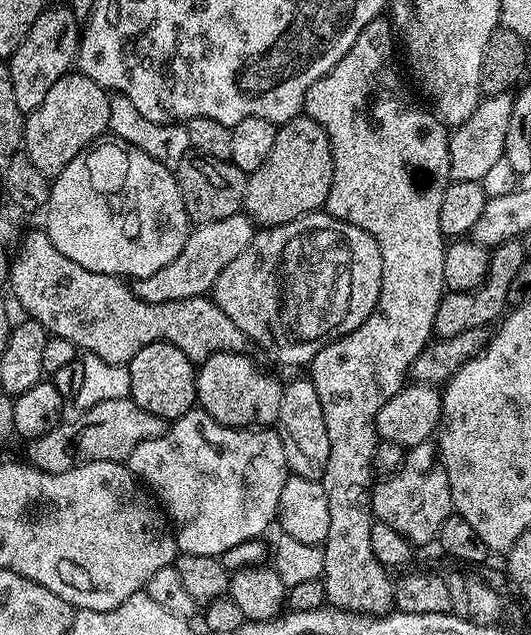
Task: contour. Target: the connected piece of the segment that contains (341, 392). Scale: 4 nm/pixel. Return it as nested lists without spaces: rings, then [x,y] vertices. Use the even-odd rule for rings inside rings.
[[[377,18],[371,20],[362,30],[362,34],[358,34],[358,38],[354,38],[354,46],[350,46],[350,50],[346,50],[346,54],[342,54],[342,58],[336,65],[322,78],[314,81],[306,90],[303,110],[303,115],[309,116],[314,122],[318,122],[318,126],[322,126],[326,130],[326,134],[330,138],[330,146],[332,147],[332,185],[330,186],[330,194],[324,203],[324,208],[329,216],[333,216],[339,220],[346,220],[348,223],[370,233],[374,238],[374,242],[378,242],[380,253],[382,254],[382,286],[378,294],[378,302],[374,306],[370,318],[366,318],[366,322],[362,322],[362,326],[358,326],[358,330],[354,330],[345,336],[339,336],[334,342],[330,342],[325,348],[318,350],[318,354],[312,359],[310,365],[310,371],[312,371],[310,379],[314,390],[318,390],[318,402],[322,402],[322,414],[326,418],[326,438],[330,438],[330,458],[326,462],[326,470],[322,477],[322,483],[326,490],[326,502],[330,502],[330,534],[328,535],[327,543],[329,545],[352,544],[349,548],[331,549],[329,547],[325,551],[324,575],[322,577],[324,594],[329,605],[346,611],[368,613],[372,616],[381,616],[384,613],[393,611],[396,603],[396,589],[393,577],[388,577],[391,576],[389,569],[378,562],[378,558],[368,545],[374,523],[374,517],[369,509],[372,506],[370,489],[374,483],[372,456],[375,454],[375,448],[378,443],[376,415],[382,406],[386,406],[386,402],[390,402],[390,398],[394,398],[394,394],[398,394],[401,388],[405,387],[406,381],[409,379],[412,371],[414,358],[418,358],[418,354],[430,343],[434,336],[432,331],[434,314],[438,314],[438,306],[442,302],[446,291],[444,275],[442,274],[446,237],[440,232],[440,211],[442,210],[442,198],[446,194],[452,174],[450,170],[450,150],[448,149],[449,129],[427,107],[425,107],[426,109],[419,108],[406,93],[400,92],[403,90],[404,84],[400,81],[399,74],[391,68],[392,40],[394,44],[394,29],[387,19]]]

